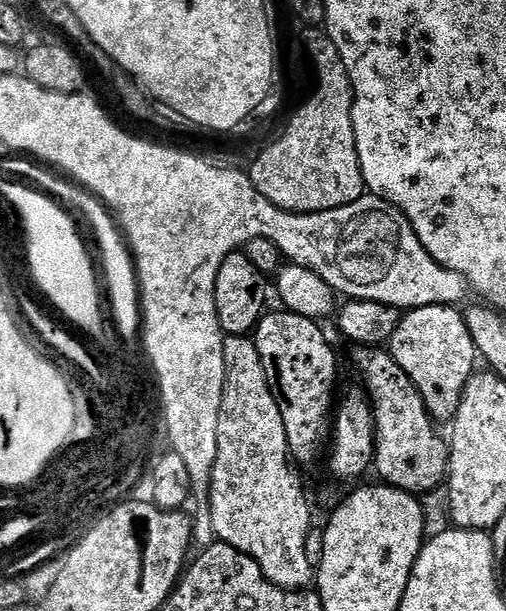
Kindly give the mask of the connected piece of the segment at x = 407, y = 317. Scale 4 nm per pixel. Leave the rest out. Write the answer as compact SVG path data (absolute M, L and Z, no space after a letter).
M430 305L411 308L401 314L393 333L389 334L389 356L413 381L426 401L435 422L453 422L466 385L476 372L474 364L480 361L478 346L466 322L463 310L454 305Z

